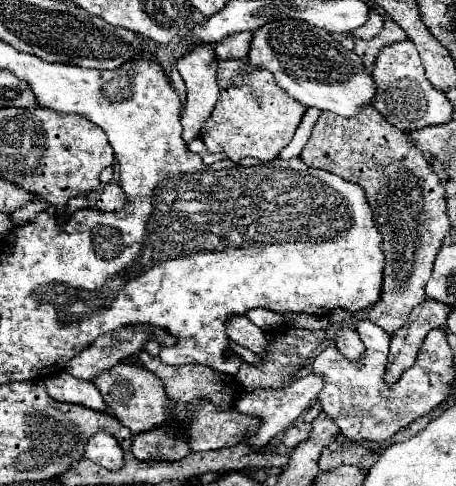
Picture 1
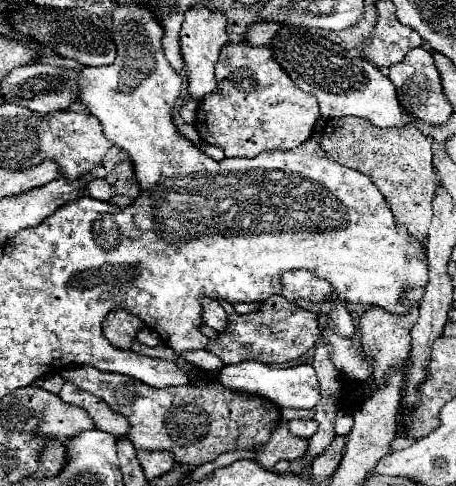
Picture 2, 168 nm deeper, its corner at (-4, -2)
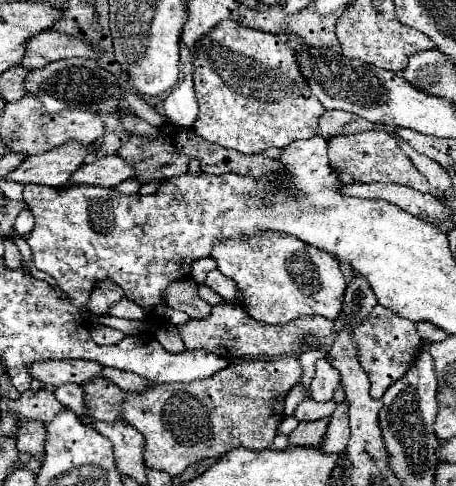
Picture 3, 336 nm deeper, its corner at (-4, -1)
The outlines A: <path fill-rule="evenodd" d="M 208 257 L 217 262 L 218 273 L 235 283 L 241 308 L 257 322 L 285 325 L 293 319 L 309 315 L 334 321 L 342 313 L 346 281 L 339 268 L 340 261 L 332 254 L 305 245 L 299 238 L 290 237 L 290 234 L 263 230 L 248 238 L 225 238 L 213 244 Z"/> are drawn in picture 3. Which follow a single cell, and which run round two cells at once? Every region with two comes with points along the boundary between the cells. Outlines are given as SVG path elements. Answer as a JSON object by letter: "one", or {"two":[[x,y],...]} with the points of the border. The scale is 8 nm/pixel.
{"A":"one"}

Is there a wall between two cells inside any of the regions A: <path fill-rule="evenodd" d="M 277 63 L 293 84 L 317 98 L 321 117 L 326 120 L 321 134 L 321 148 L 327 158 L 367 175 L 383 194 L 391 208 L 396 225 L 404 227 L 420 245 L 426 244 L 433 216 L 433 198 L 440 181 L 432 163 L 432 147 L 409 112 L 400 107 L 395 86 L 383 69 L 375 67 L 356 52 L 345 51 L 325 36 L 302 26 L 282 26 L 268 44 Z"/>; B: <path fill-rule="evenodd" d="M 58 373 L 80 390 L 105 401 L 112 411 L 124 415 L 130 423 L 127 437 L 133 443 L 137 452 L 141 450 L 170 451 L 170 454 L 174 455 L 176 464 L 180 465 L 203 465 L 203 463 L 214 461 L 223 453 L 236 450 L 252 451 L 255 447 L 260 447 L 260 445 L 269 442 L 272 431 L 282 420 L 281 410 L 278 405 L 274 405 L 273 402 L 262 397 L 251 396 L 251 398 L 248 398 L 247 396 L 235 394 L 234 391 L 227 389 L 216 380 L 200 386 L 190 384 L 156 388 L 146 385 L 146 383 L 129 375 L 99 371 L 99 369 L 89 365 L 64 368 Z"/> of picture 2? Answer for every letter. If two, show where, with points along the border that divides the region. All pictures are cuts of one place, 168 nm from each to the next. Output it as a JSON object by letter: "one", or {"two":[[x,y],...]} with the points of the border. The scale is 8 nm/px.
{"A":{"two":[[326,120],[345,115],[361,116],[376,126],[381,127],[413,122]]},"B":"one"}

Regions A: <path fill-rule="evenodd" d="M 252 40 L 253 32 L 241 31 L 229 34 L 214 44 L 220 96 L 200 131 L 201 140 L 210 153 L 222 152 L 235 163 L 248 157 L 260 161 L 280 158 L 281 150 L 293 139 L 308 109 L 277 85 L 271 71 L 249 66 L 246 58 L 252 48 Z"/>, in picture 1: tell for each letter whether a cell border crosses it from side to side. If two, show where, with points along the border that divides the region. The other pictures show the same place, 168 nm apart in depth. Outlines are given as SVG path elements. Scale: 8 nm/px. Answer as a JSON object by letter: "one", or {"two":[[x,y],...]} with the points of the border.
{"A":{"two":[[245,58],[230,57],[218,60]]}}

